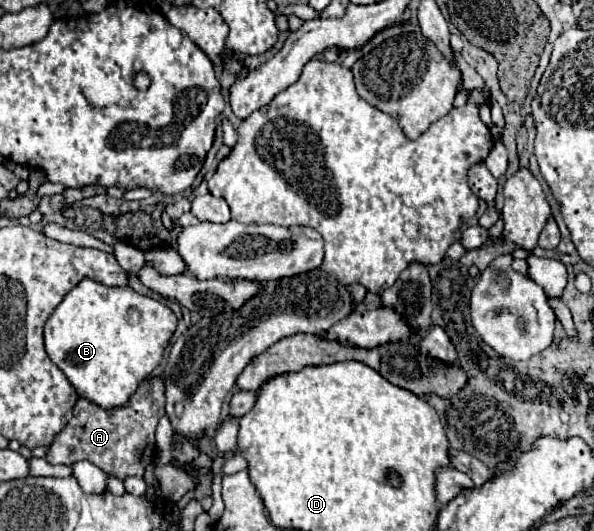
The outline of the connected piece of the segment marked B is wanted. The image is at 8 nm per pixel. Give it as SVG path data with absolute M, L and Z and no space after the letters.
M83 278L45 322L45 350L79 396L101 408L127 406L137 386L155 370L177 328L177 316L131 286L105 286Z

